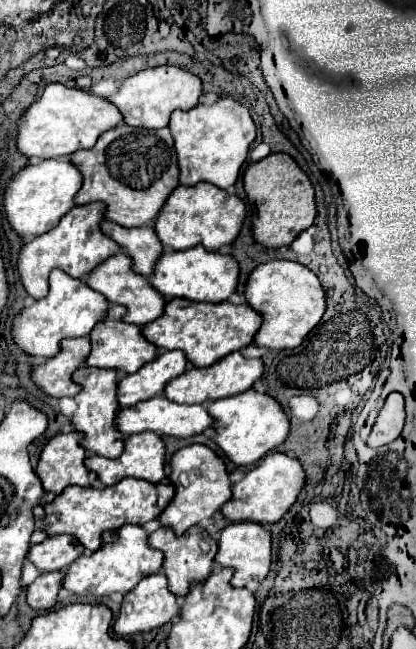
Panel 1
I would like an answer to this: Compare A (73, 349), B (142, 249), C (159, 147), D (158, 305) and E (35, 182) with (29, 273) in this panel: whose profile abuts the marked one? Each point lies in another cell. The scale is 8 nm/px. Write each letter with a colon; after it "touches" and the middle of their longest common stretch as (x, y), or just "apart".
A: apart
B: touches (110, 236)
C: touches (96, 201)
D: touches (102, 262)
E: touches (53, 227)

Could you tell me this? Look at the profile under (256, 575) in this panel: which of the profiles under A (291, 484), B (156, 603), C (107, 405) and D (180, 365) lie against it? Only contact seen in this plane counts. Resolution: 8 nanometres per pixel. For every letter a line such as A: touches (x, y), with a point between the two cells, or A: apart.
A: touches (246, 521)
B: apart
C: apart
D: apart

